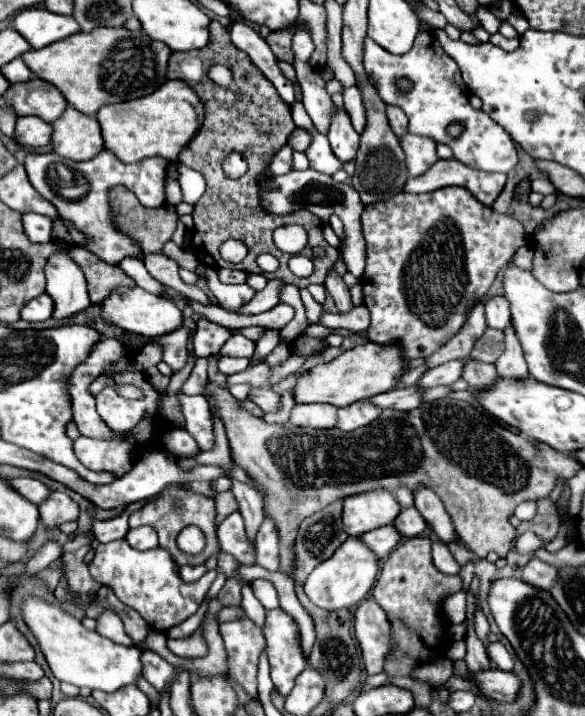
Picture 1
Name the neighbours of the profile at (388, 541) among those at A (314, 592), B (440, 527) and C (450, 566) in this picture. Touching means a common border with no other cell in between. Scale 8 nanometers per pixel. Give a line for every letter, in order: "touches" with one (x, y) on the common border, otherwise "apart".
A: touches (370, 549)
B: apart
C: apart

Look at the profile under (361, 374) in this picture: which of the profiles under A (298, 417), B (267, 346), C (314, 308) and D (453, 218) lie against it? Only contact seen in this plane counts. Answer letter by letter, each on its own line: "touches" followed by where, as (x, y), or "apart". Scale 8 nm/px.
A: touches (318, 402)
B: apart
C: apart
D: touches (387, 345)

